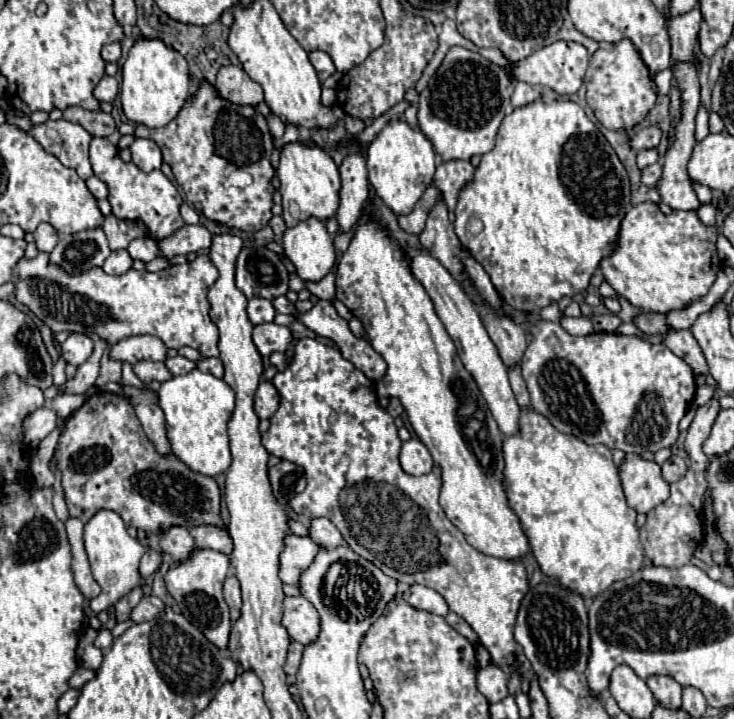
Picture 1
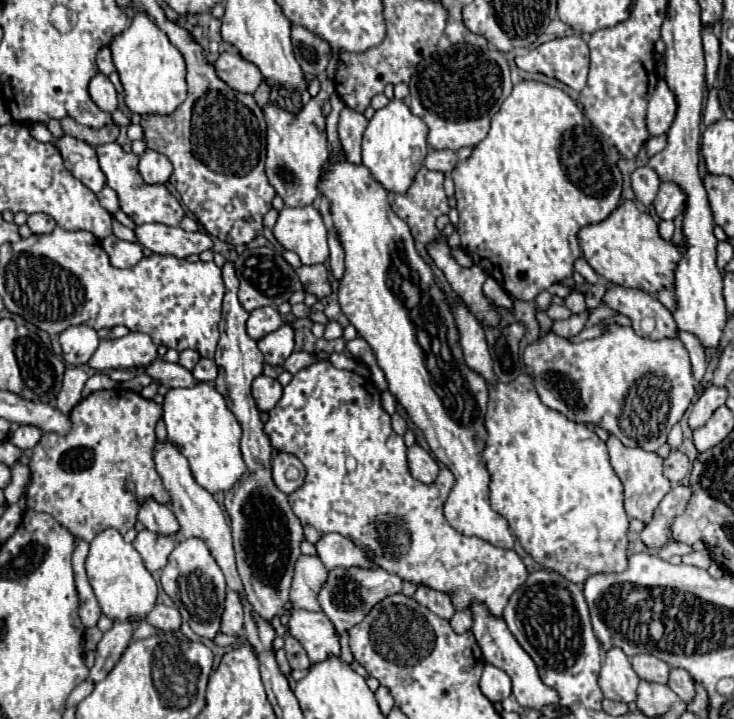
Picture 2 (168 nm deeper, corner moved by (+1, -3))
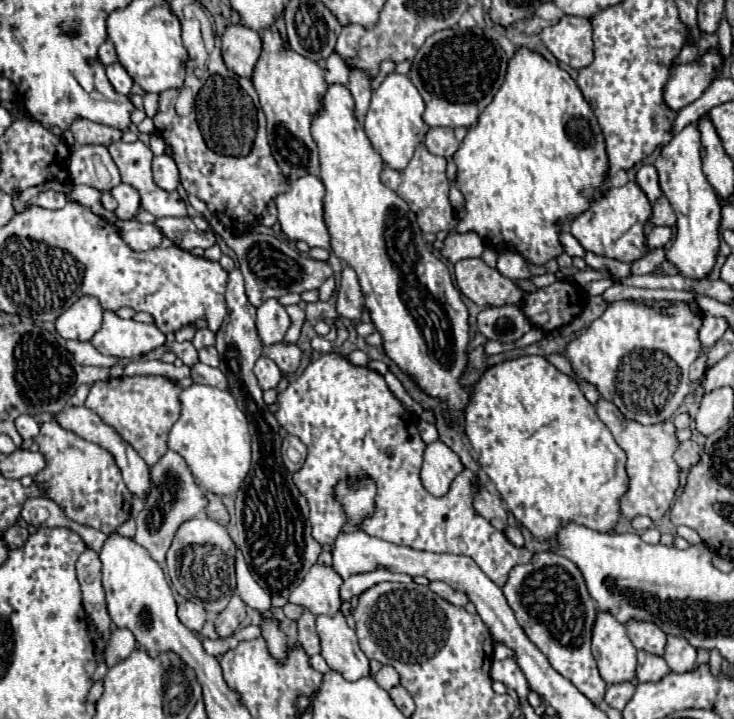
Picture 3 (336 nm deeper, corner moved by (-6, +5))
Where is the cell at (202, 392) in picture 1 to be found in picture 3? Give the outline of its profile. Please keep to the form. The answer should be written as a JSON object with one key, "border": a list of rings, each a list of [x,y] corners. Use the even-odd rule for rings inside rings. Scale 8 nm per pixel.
{"border":[[[192,384],[180,392],[182,412],[168,434],[168,448],[178,452],[190,466],[196,482],[218,496],[236,494],[250,468],[248,420],[228,390]]]}

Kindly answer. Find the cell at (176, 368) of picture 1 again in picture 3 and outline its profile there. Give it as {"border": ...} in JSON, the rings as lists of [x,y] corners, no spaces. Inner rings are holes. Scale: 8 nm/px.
{"border":[[[200,328],[200,330],[196,332],[192,344],[194,344],[196,350],[202,350],[204,346],[212,346],[212,344],[214,344],[214,334],[212,334],[208,328]]]}

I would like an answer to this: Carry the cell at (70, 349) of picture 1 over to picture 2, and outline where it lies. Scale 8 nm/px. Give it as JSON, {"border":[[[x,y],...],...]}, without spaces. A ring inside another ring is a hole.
{"border":[[[69,326],[59,334],[63,346],[63,360],[69,364],[85,364],[97,350],[99,336],[91,326]]]}

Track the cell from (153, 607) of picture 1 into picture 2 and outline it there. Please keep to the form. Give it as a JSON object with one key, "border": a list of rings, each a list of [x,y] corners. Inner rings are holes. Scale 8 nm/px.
{"border":[[[157,604],[153,608],[153,612],[147,616],[147,622],[161,630],[177,630],[177,628],[181,628],[181,614],[175,606]]]}

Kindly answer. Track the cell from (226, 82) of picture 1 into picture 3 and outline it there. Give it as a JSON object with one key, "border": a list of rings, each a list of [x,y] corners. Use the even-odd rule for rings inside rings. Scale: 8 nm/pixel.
{"border":[[[228,26],[224,30],[224,34],[222,34],[222,58],[224,58],[224,64],[228,66],[228,70],[236,72],[242,78],[252,78],[256,62],[260,56],[262,56],[262,38],[254,30],[248,30],[246,26]]]}

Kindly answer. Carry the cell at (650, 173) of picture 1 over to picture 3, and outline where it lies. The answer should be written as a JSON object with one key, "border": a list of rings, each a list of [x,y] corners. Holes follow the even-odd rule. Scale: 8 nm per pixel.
{"border":[[[652,164],[640,166],[640,170],[636,174],[636,182],[644,190],[644,194],[648,196],[650,202],[656,202],[662,196],[662,190],[660,190],[660,184],[658,184],[658,172]]]}

